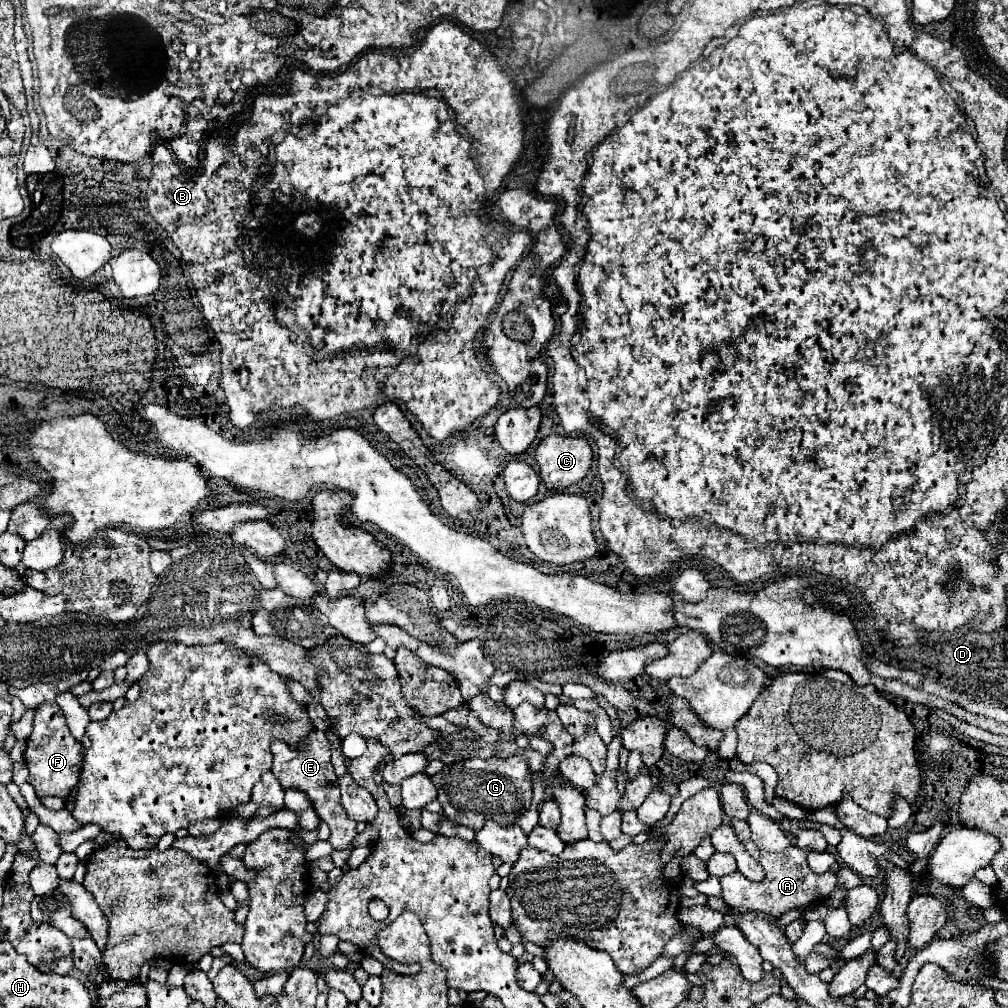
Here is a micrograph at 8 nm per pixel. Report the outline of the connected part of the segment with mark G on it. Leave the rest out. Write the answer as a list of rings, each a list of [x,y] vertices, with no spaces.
[[[511,756],[511,758],[473,758],[473,760],[463,760],[459,764],[443,766],[439,774],[435,774],[433,784],[437,786],[437,802],[443,808],[443,814],[457,824],[463,824],[467,828],[479,830],[485,820],[495,820],[497,824],[513,824],[521,810],[529,810],[531,806],[531,796],[533,796],[533,776],[529,770],[529,764],[525,756]]]

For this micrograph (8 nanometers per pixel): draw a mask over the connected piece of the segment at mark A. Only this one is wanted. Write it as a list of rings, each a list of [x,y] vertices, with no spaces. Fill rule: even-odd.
[[[731,820],[731,828],[735,830],[737,838],[745,844],[747,852],[765,868],[765,880],[763,882],[751,882],[743,878],[739,872],[733,872],[729,876],[721,878],[721,896],[723,900],[737,910],[753,910],[753,912],[763,912],[773,918],[783,916],[789,910],[795,908],[809,908],[815,904],[821,904],[829,892],[835,888],[835,882],[831,882],[829,874],[813,874],[807,866],[807,854],[797,846],[785,848],[785,852],[759,852],[755,844],[749,838],[749,824],[745,820]]]

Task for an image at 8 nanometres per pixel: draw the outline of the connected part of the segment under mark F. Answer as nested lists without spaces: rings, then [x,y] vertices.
[[[41,704],[35,710],[35,722],[33,722],[33,732],[27,742],[27,752],[25,752],[25,762],[29,768],[29,784],[35,788],[37,796],[59,796],[67,798],[71,790],[79,782],[81,774],[81,760],[83,760],[83,746],[77,742],[67,724],[61,708],[57,704]]]

